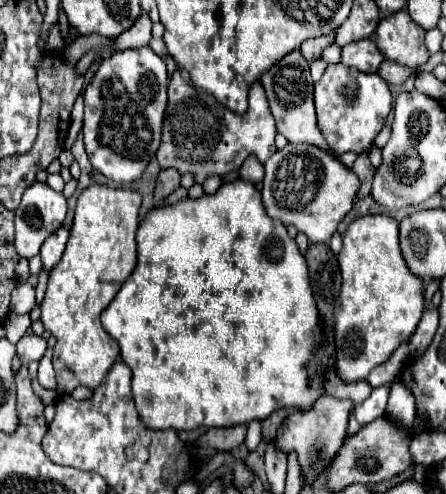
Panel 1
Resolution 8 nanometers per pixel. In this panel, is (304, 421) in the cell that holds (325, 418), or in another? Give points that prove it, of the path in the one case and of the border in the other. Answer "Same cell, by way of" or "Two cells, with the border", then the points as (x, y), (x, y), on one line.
Same cell, by way of (314, 417)

